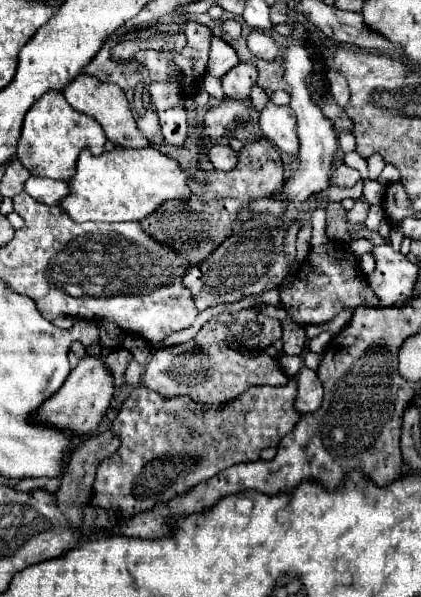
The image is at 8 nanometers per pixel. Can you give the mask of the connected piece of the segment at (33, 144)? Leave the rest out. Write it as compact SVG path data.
M49 92L41 100L37 100L25 114L17 160L31 172L31 176L45 176L69 182L75 176L75 166L81 150L89 148L91 154L99 156L103 152L105 142L107 138L101 126L91 116L79 114L77 110L67 106L67 100L61 92Z

